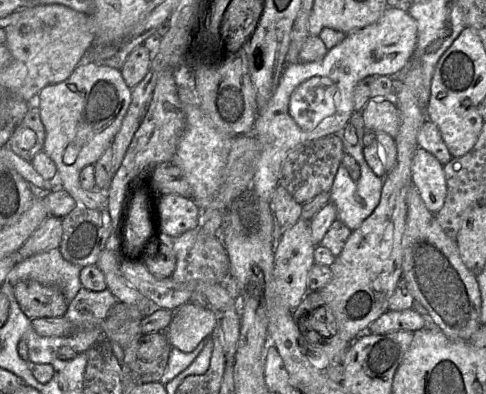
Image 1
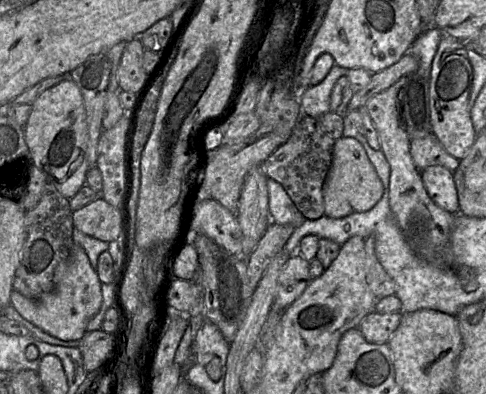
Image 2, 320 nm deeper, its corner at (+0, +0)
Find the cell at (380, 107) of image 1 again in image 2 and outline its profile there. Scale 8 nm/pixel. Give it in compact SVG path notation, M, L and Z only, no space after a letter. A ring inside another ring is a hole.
M434 165L422 170L421 176L428 195L437 206L451 214L460 214L453 172L443 166Z

